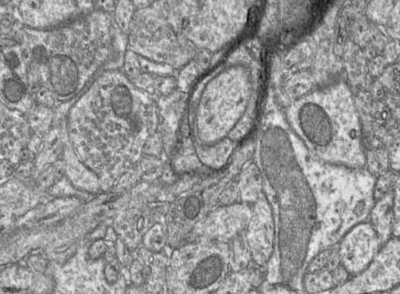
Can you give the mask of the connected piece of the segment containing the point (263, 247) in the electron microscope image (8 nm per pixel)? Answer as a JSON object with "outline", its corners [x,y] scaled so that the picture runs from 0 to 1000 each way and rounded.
{"outline":[[[660,660],[628,697],[630,738],[610,782],[638,905],[658,908],[675,881],[688,806],[688,765],[675,690]]]}

